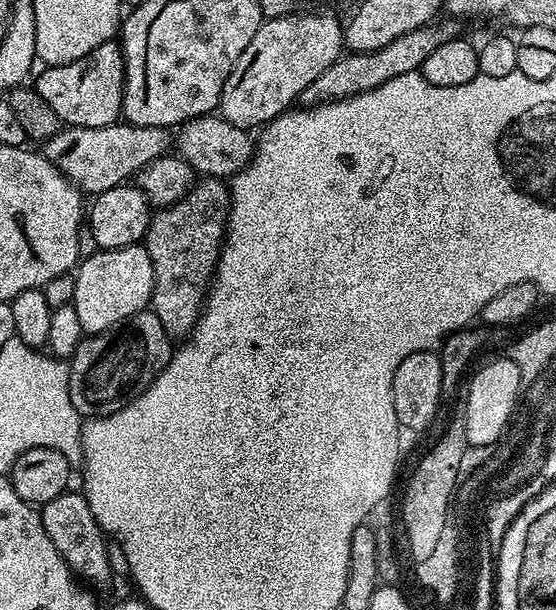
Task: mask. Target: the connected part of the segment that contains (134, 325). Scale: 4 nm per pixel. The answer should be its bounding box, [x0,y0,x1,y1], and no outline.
[68,311,172,419]

